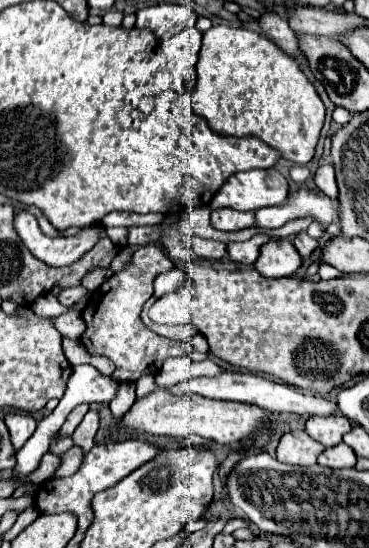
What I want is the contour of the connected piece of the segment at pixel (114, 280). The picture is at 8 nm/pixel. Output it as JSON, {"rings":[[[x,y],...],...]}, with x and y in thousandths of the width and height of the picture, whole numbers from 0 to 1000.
{"rings":[[[396,445],[379,449],[363,467],[358,478],[347,482],[341,493],[304,500],[266,529],[287,529],[282,536],[266,536],[266,544],[255,544],[255,551],[233,555],[222,580],[233,588],[233,606],[222,609],[222,628],[233,631],[233,639],[244,646],[271,646],[298,653],[314,664],[314,675],[304,682],[309,693],[325,697],[369,697],[379,686],[390,682],[428,682],[444,657],[428,664],[412,664],[423,653],[423,617],[412,602],[401,602],[379,580],[385,558],[390,551],[412,540],[412,515],[428,500],[466,493],[472,482],[455,474],[455,467],[444,464],[444,456],[423,445]]]}

